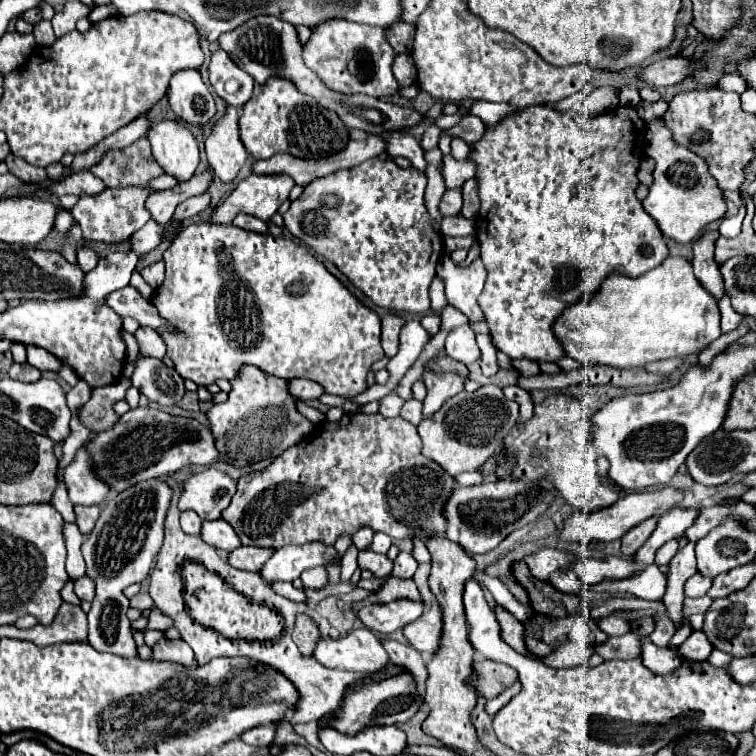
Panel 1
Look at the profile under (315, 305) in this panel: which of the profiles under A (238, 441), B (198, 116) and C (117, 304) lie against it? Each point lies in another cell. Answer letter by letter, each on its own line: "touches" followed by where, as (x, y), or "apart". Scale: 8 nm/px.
A: touches (259, 369)
B: apart
C: touches (157, 312)

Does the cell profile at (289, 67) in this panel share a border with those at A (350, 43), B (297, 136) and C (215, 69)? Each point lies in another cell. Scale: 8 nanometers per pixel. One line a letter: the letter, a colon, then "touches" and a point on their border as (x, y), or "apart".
A: touches (330, 87)
B: touches (307, 95)
C: touches (238, 65)

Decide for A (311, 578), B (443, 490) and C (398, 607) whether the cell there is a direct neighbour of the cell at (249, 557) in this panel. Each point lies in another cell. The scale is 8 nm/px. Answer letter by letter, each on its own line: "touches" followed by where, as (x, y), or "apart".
A: apart
B: touches (258, 546)
C: apart

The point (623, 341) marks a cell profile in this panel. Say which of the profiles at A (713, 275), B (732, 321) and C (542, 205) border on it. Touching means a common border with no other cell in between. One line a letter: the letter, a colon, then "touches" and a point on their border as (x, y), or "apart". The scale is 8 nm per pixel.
A: touches (701, 283)
B: touches (720, 317)
C: touches (593, 294)

